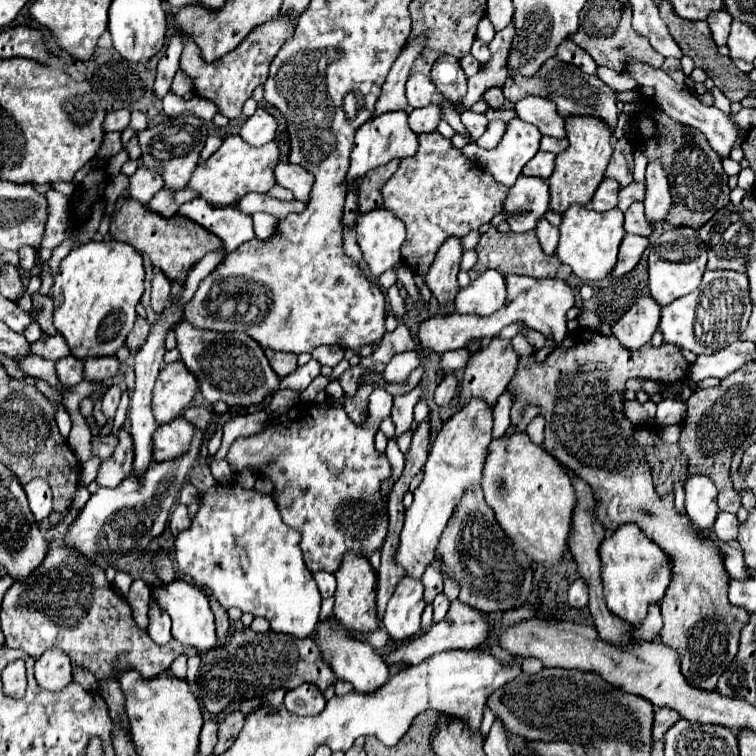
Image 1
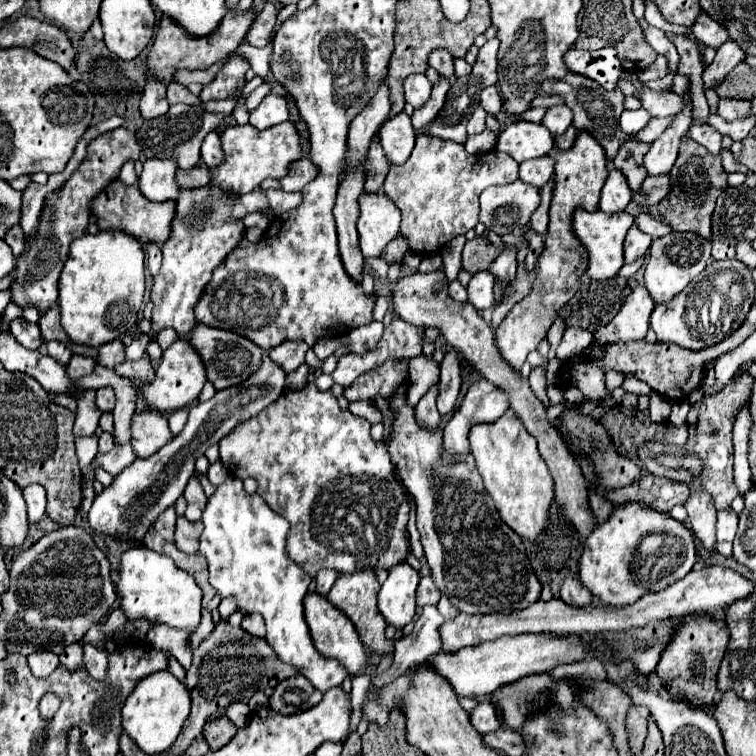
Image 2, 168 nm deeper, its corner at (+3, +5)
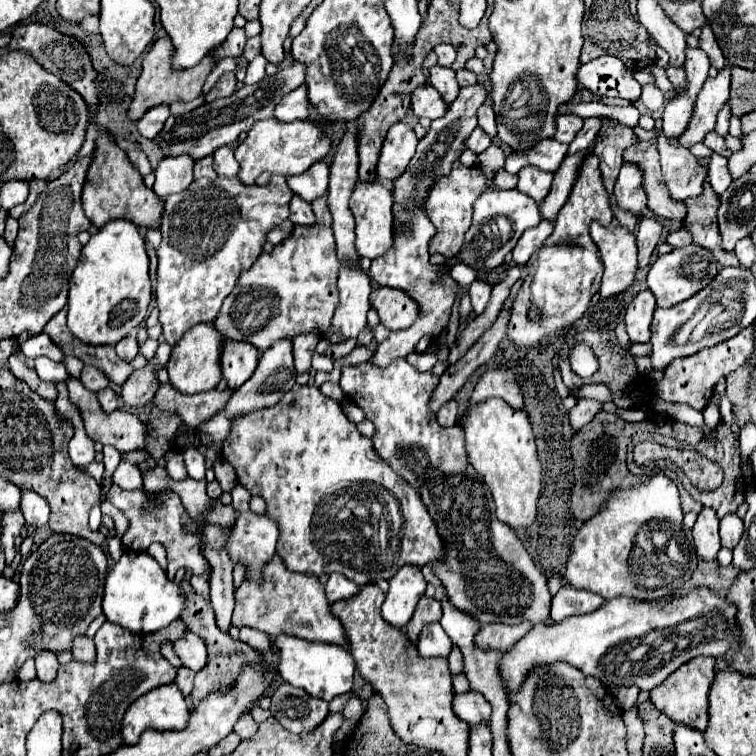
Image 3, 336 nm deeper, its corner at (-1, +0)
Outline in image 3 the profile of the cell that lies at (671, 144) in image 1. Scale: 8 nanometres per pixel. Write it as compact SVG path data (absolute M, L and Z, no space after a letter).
M706 182L702 196L690 198L684 204L688 208L688 216L684 218L684 228L692 234L694 244L710 250L714 254L714 258L718 260L720 268L740 266L738 258L734 254L722 250L722 246L720 246L722 238L720 238L718 222L716 222L716 212L718 212L720 200L714 194L714 190L710 188L710 184Z

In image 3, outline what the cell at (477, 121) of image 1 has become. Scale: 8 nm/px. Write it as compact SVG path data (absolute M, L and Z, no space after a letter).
M476 128L476 130L470 134L470 138L466 140L466 148L472 150L474 154L482 154L484 150L488 150L490 144L492 144L492 140L490 140L480 128Z

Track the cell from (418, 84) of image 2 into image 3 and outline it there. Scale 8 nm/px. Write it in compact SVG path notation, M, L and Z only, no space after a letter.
M420 86L416 88L416 92L412 94L412 110L416 116L426 116L430 120L442 118L448 112L448 104L444 102L444 98L440 96L440 92L432 86Z

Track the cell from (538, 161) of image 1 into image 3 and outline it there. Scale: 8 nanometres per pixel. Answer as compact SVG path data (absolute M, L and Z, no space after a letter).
M526 166L518 172L518 190L524 192L526 196L534 198L536 202L542 202L552 186L552 174L550 172L542 172L534 166Z

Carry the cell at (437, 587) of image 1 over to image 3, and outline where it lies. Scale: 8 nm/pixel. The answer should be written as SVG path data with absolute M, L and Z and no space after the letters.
M422 596L418 606L416 606L416 612L412 616L412 620L406 624L406 634L408 638L414 642L420 634L420 630L426 626L426 624L432 624L432 622L438 622L442 616L442 608L438 604L438 600L432 600L432 598L426 598Z

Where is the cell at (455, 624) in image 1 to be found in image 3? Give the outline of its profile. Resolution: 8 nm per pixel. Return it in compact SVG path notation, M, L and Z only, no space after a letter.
M486 624L478 632L478 646L482 648L494 648L498 652L510 650L522 636L530 632L530 624L518 624L518 626L506 626L506 624Z

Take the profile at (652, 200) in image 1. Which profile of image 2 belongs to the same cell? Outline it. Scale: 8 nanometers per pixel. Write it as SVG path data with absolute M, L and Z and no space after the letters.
M688 103L686 109L674 117L672 127L668 127L668 131L664 131L652 143L650 151L644 155L644 167L648 175L666 175L670 171L678 155L680 139L686 135L690 123L692 123L692 113L690 113L690 103Z

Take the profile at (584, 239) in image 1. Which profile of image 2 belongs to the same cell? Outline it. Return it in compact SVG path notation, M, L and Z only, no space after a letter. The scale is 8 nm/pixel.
M576 209L572 215L572 231L576 235L576 239L580 241L580 245L588 251L588 269L586 275L590 279L610 279L618 273L618 269L624 265L624 251L622 251L622 243L624 237L628 233L628 229L632 227L634 217L628 213L602 213L602 211L584 211L584 209Z

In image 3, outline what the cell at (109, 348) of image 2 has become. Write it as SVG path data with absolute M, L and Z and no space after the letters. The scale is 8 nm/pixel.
M132 336L122 338L122 340L116 344L116 354L118 354L122 360L126 360L126 362L134 360L136 354L138 354L138 342L136 342L136 338L132 338Z

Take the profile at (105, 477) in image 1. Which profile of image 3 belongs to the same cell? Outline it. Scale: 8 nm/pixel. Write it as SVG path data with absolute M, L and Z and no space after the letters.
M166 342L160 344L156 350L156 356L142 370L134 370L130 374L130 378L122 384L120 396L128 406L144 406L154 398L154 394L160 386L156 372L160 366L166 366L166 362L170 358L170 350L172 348Z

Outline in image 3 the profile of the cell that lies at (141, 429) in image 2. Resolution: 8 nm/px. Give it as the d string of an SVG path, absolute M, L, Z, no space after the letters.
M76 378L68 380L68 392L70 392L70 400L74 400L74 404L78 404L78 408L82 408L86 432L88 432L88 436L92 440L96 440L100 444L110 444L110 446L114 446L120 452L130 452L130 450L142 450L144 448L148 426L142 420L138 420L136 416L132 416L128 412L122 412L122 410L114 410L112 414L102 412L96 396L90 390L86 390L82 386L82 382L76 380Z

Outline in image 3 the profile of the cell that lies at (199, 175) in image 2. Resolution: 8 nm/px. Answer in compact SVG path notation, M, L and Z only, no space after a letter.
M204 156L202 160L196 160L196 164L194 164L194 176L196 178L216 178L214 176L214 168L212 168L212 156Z

